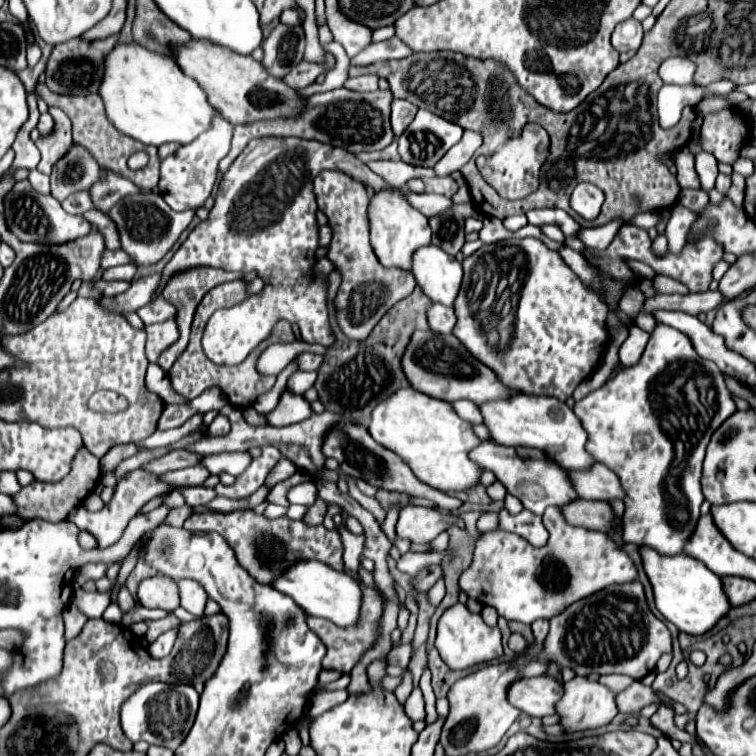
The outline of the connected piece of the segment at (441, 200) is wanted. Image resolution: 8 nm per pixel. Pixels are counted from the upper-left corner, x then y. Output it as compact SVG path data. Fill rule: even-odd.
M408 193L408 199L412 203L412 207L416 207L418 211L422 211L428 219L439 215L448 209L452 204L452 200L447 197L436 197L432 193L422 193L422 195L416 195L416 193Z

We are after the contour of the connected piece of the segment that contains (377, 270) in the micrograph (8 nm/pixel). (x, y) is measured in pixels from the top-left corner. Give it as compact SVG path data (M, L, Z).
M322 171L314 179L314 195L318 201L318 209L328 217L328 225L332 229L332 241L328 245L326 257L342 275L342 283L334 299L336 321L346 337L362 341L370 335L374 325L394 303L414 291L416 279L410 271L402 271L398 267L384 267L374 255L366 225L370 197L360 181L348 177L342 171Z

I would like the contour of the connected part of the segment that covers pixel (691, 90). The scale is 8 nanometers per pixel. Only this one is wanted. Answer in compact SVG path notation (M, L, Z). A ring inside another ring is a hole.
M718 81L708 87L698 85L664 85L658 93L658 117L662 127L672 127L680 121L680 113L686 105L696 107L706 95L728 95L734 83Z

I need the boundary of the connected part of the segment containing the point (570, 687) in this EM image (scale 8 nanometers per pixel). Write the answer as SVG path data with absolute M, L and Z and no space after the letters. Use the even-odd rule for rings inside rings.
M574 677L564 683L564 695L554 707L564 733L608 725L618 713L614 697L614 691L586 677Z

